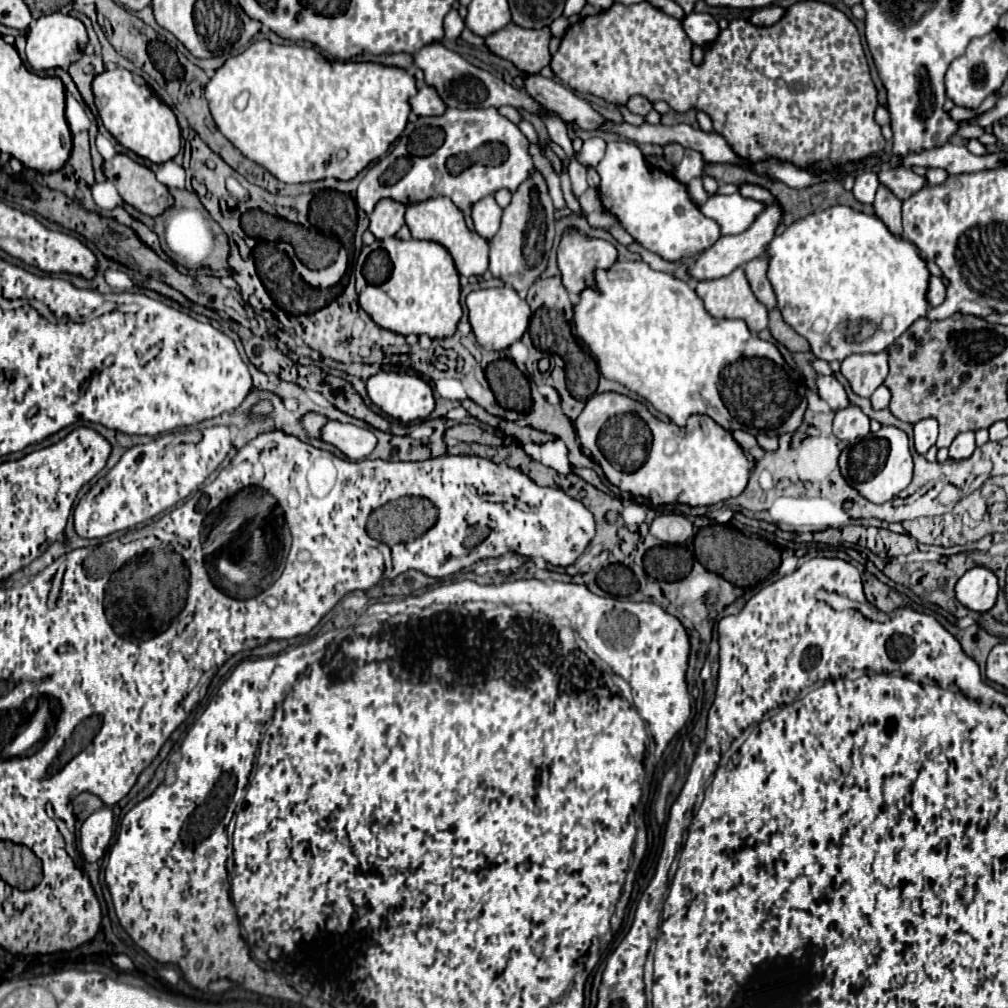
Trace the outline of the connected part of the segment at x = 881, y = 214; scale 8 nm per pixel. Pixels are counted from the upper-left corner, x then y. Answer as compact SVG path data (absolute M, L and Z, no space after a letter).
M879 186L875 202L873 202L875 216L887 226L887 230L895 236L903 236L903 226L901 226L901 200L893 198L885 186Z

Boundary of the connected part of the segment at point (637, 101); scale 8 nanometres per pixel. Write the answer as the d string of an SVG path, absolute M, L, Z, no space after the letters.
M633 96L633 98L627 102L627 108L629 108L629 112L633 112L633 114L647 116L647 114L653 110L653 104L651 104L645 96Z

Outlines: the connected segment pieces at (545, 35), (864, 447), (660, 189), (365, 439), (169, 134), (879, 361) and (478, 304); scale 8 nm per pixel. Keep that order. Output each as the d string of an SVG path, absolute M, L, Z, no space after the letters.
M513 22L485 38L491 54L505 58L525 74L539 74L549 64L549 28L525 30Z
M883 426L879 432L869 434L867 438L859 438L849 448L847 460L847 480L849 484L869 502L883 504L895 498L901 490L905 490L911 482L913 460L909 450L907 434L893 426Z
M615 140L607 144L607 154L597 164L601 190L599 198L603 206L619 220L619 224L647 250L655 252L663 260L679 262L683 258L693 258L707 250L721 236L717 222L703 216L689 198L687 186L681 184L673 174L663 172L655 166L647 166L643 152L627 142Z
M329 420L329 426L325 426L323 440L337 446L351 460L363 460L377 446L377 438L371 430L357 428L353 424L341 424L335 420Z
M125 68L105 70L93 80L93 96L103 126L121 146L155 164L163 164L175 158L181 148L181 128L177 124L177 118L173 110L157 98L157 94L145 84L141 76L131 74Z
M887 352L881 354L853 354L841 362L841 374L849 380L857 396L869 398L887 374Z
M511 286L475 290L467 296L467 308L469 308L469 322L473 326L473 334L477 342L491 350L505 350L513 342L517 342L525 334L531 318L531 310L527 302L521 300Z

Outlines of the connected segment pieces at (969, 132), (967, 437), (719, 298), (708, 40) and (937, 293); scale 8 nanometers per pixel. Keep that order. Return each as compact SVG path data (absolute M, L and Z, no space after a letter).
M967 120L960 122L956 132L956 135L961 139L979 138L981 134L983 134L983 128L979 128L979 126L975 126Z
M973 432L959 434L953 440L953 444L949 446L949 460L953 460L953 462L967 460L967 458L971 458L973 450L975 450L975 434Z
M737 268L729 276L713 282L699 282L695 292L713 318L745 320L753 334L767 328L767 310L751 292L743 268Z
M689 14L683 20L683 28L687 32L687 36L691 38L693 44L701 46L703 50L707 50L719 36L719 24L713 20L711 14Z
M931 276L929 278L929 288L927 288L927 302L929 306L939 306L945 300L945 284L941 282L941 278Z

